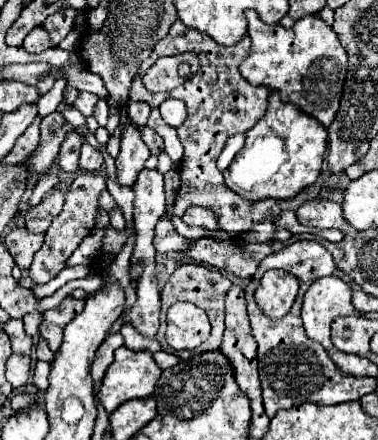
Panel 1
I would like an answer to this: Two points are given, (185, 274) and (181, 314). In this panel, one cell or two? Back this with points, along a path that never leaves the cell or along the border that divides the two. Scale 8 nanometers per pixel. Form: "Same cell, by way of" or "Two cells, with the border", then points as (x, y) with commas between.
Two cells, with the border (170, 350), (170, 346), (166, 343), (167, 314), (168, 309), (177, 302), (190, 302), (206, 310), (211, 325), (211, 333), (204, 346)

